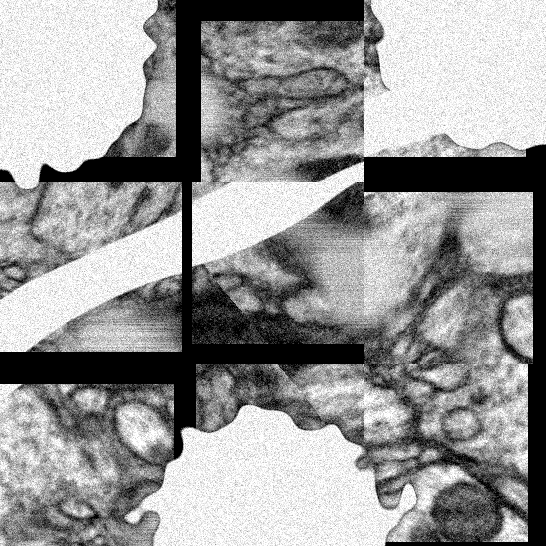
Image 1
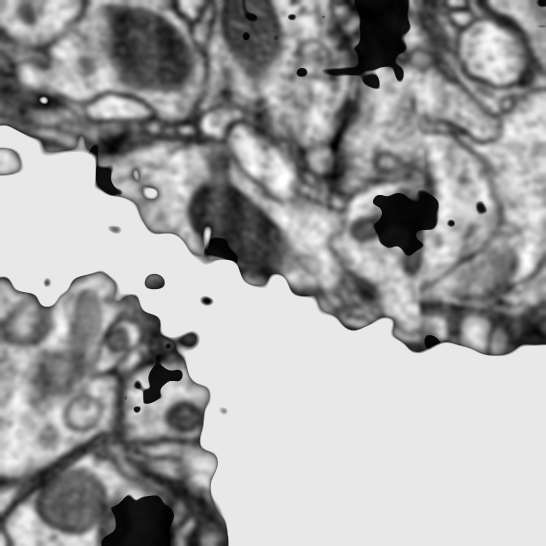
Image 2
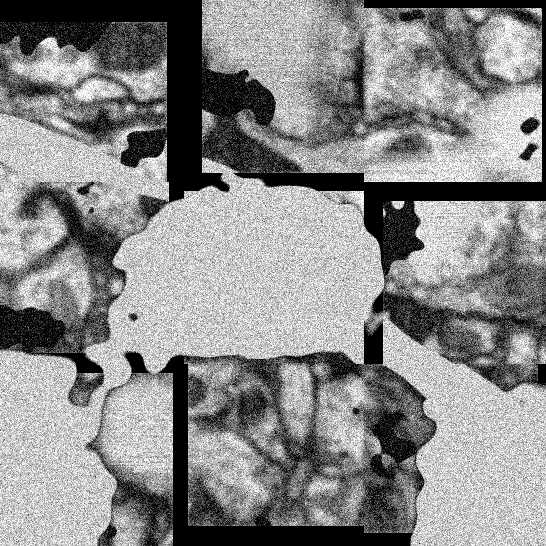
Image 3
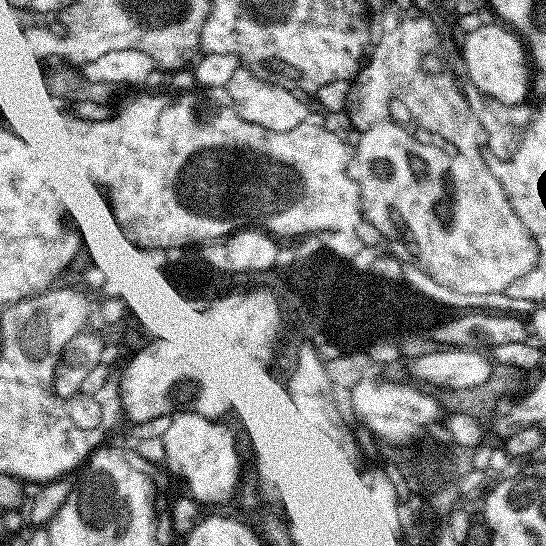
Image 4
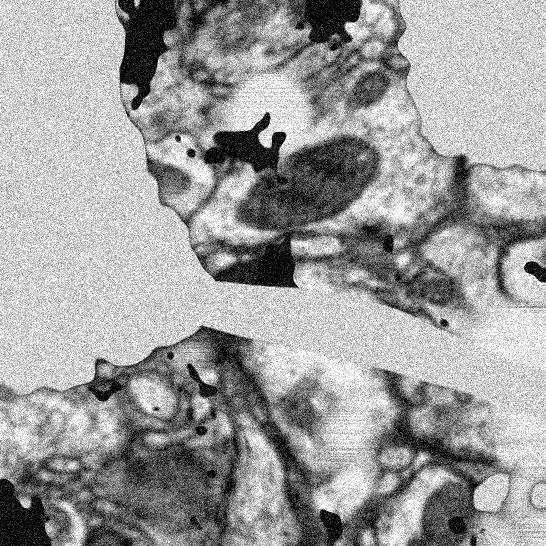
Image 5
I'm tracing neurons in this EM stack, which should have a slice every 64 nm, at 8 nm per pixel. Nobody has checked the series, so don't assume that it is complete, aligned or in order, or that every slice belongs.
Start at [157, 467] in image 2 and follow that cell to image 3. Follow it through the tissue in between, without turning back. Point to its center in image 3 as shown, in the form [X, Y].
[162, 486]

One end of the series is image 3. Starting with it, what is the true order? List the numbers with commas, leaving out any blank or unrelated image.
3, 2, 4, 1, 5

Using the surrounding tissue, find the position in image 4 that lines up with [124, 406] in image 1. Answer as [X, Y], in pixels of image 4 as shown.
[474, 355]

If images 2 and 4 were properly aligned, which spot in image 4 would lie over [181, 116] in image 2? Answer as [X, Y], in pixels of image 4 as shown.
[180, 64]

